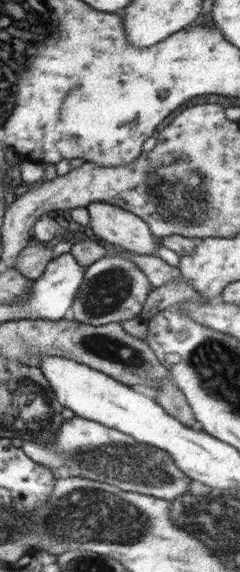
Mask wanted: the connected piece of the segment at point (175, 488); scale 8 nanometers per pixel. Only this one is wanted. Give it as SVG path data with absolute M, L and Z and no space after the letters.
M75 416L69 421L63 421L54 441L25 441L22 449L36 462L48 468L69 467L69 477L104 481L119 489L162 498L169 502L173 502L177 497L184 498L184 493L190 492L191 477L187 477L187 474L179 469L166 451L82 417Z

